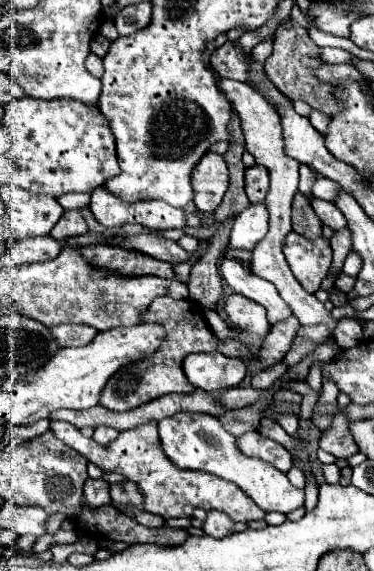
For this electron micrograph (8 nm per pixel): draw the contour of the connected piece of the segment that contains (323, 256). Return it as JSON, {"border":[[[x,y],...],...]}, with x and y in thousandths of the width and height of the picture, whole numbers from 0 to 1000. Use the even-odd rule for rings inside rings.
{"border":[[[778,406],[773,417],[762,417],[762,452],[805,501],[848,511],[885,469],[885,431],[869,417],[821,420]]]}

